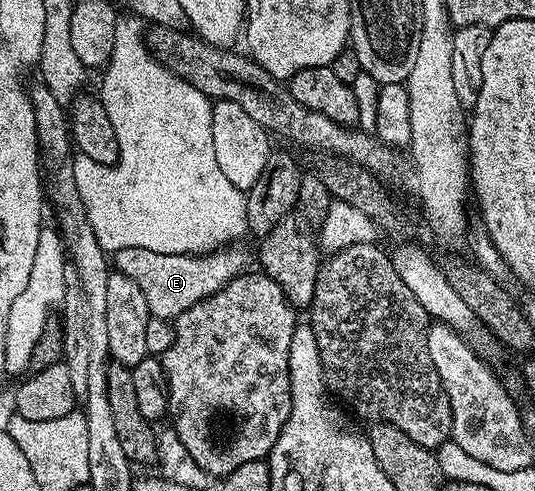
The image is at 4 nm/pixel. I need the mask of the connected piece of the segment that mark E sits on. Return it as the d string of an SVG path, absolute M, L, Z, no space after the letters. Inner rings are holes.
M126 247L114 254L114 265L119 272L134 279L138 287L142 287L151 316L172 321L182 315L182 311L194 307L194 303L202 303L207 297L222 291L230 279L239 277L249 268L247 255L236 248L240 247L221 247L203 255L166 255L146 247Z

